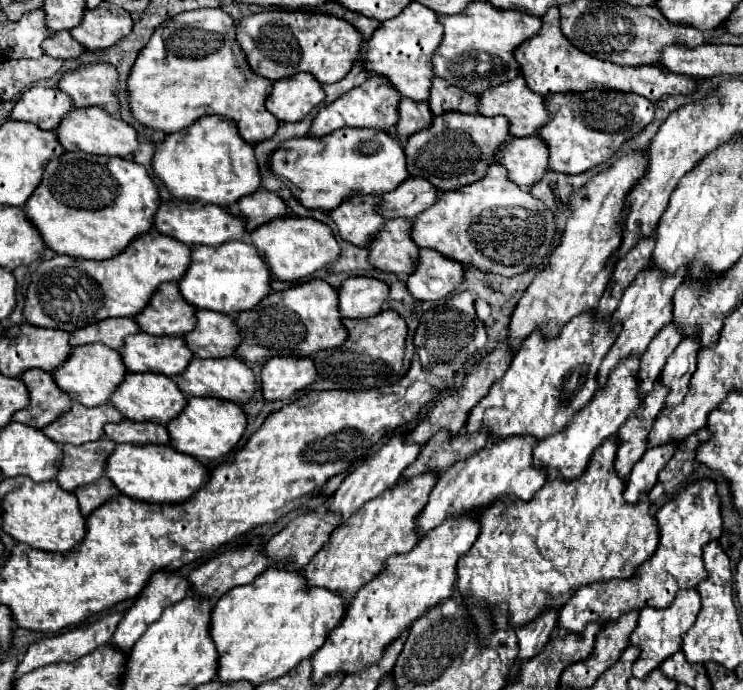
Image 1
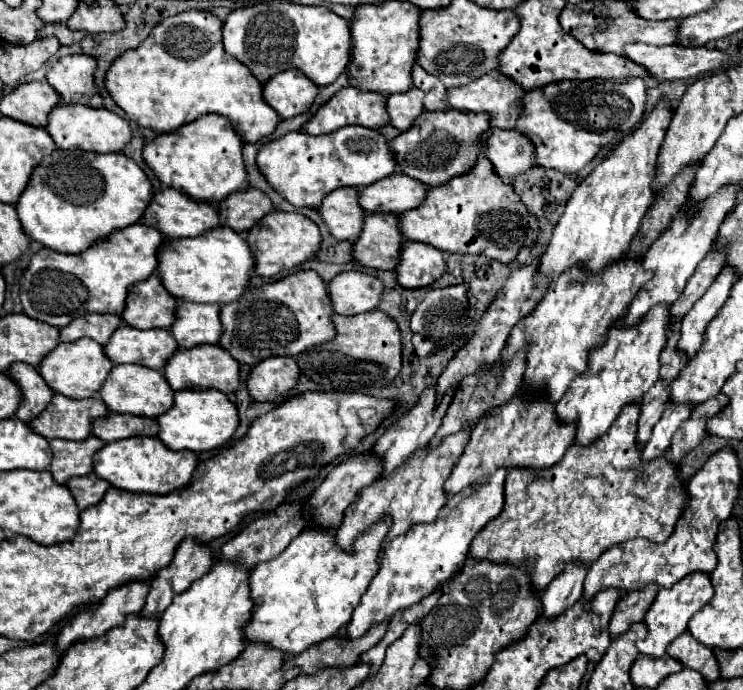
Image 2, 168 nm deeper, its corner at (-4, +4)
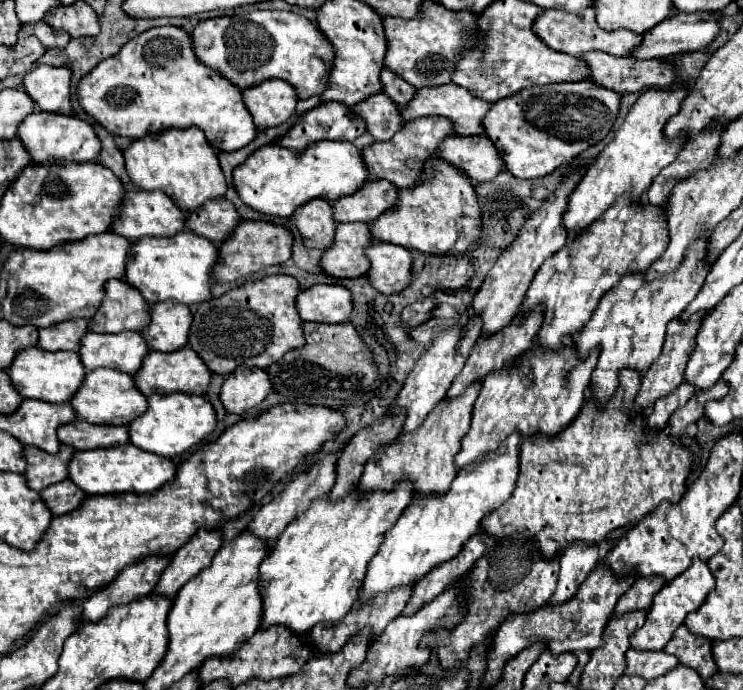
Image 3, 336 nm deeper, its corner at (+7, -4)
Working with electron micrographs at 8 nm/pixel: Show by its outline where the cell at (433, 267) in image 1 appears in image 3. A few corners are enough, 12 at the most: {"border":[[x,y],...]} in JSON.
{"border":[[371,242],[369,284],[399,294],[411,280],[411,254]]}

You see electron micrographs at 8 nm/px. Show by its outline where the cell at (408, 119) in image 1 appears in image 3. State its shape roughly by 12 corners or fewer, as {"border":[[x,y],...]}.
{"border":[[385,94],[357,102],[375,140],[393,138],[401,116]]}

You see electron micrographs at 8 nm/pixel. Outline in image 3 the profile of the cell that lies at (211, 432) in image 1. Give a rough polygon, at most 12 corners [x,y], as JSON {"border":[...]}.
{"border":[[153,394],[129,442],[173,458],[217,426],[205,396]]}

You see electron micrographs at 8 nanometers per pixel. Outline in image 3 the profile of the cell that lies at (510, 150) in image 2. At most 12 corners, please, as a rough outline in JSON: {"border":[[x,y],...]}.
{"border":[[449,136],[437,156],[473,182],[503,170],[487,136]]}

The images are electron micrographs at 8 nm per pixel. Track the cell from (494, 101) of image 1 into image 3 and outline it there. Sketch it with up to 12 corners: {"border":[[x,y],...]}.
{"border":[[457,84],[427,86],[401,110],[403,122],[445,116],[459,136],[483,134],[491,104]]}

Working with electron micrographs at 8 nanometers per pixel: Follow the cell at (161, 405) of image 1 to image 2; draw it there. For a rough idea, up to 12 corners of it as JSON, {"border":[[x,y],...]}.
{"border":[[114,366],[100,396],[110,412],[158,418],[174,406],[162,372]]}

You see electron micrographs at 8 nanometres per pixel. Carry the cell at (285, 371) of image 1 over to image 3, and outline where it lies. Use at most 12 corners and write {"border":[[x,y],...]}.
{"border":[[239,366],[219,400],[229,414],[261,404],[271,382],[265,370]]}

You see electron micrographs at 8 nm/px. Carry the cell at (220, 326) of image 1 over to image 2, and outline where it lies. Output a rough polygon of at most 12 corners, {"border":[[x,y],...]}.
{"border":[[178,302],[180,348],[220,344],[220,306]]}

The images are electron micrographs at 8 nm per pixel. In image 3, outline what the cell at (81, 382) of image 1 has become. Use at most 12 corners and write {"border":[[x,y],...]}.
{"border":[[17,352],[23,398],[63,404],[85,378],[77,352]]}

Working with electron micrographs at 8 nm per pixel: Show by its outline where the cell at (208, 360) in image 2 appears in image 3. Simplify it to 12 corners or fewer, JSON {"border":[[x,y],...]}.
{"border":[[183,346],[149,350],[135,374],[141,394],[203,394],[211,372]]}

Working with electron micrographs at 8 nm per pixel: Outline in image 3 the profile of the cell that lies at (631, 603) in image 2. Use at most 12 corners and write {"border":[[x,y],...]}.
{"border":[[641,578],[619,598],[615,614],[643,610],[665,586],[661,578]]}

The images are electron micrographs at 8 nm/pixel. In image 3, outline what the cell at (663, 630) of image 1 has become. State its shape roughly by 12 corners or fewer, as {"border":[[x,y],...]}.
{"border":[[699,558],[655,594],[637,650],[663,650],[715,588]]}

